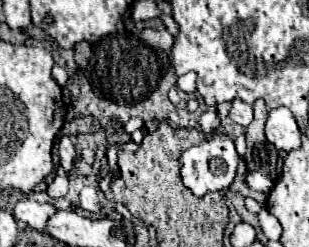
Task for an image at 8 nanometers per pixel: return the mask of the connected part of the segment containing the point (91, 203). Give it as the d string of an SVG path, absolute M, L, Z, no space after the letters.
M85 188L82 192L83 210L90 210L90 212L97 213L101 210L101 200L97 196L95 188Z

